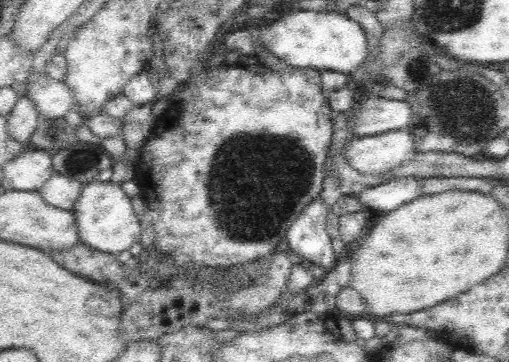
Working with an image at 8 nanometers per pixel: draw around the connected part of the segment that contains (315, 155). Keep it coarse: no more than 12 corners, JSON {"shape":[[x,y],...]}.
{"shape":[[206,62],[136,155],[153,253],[275,253],[319,197],[319,71]]}

